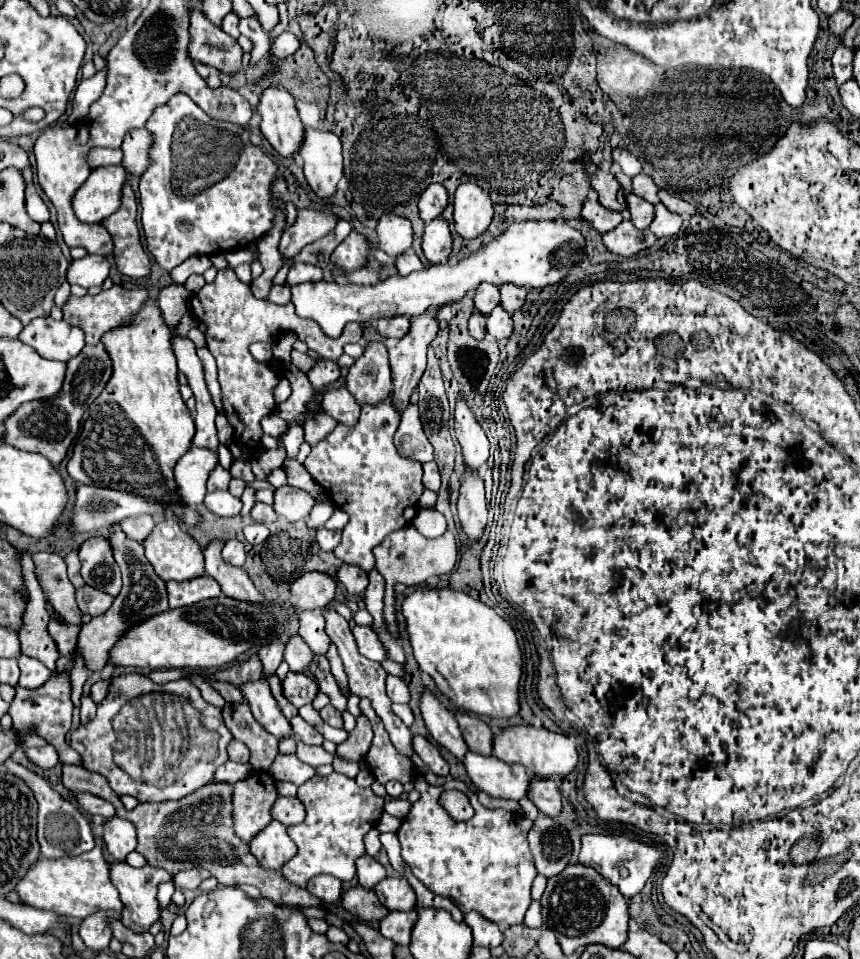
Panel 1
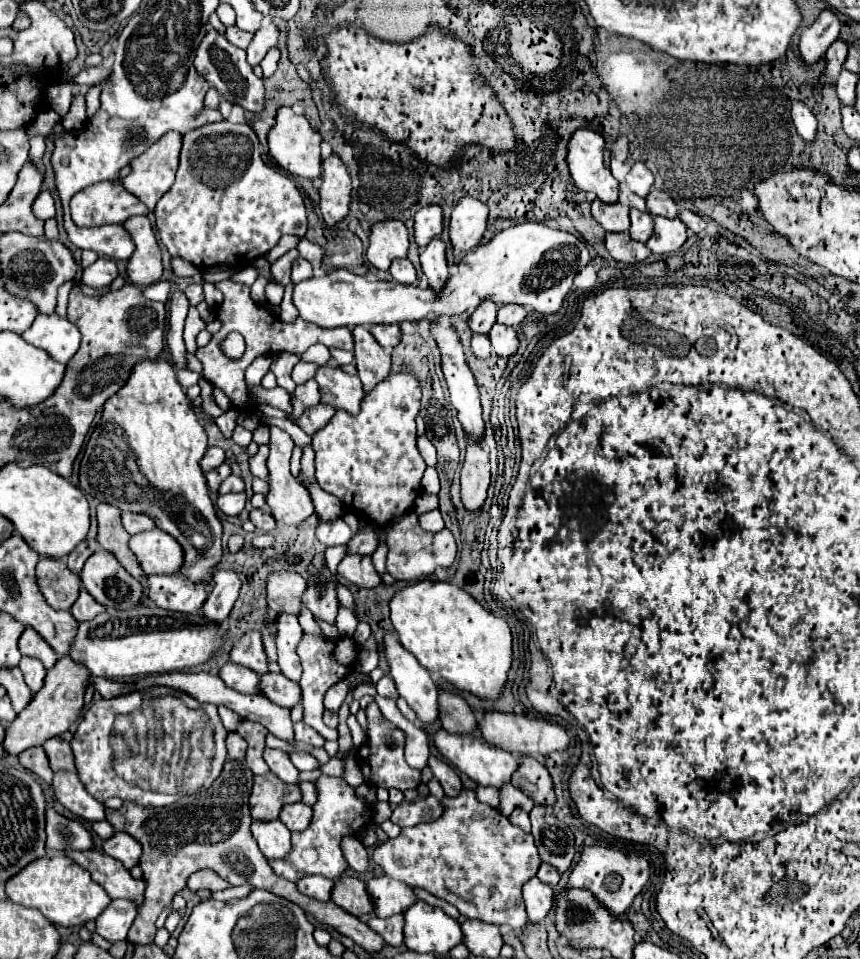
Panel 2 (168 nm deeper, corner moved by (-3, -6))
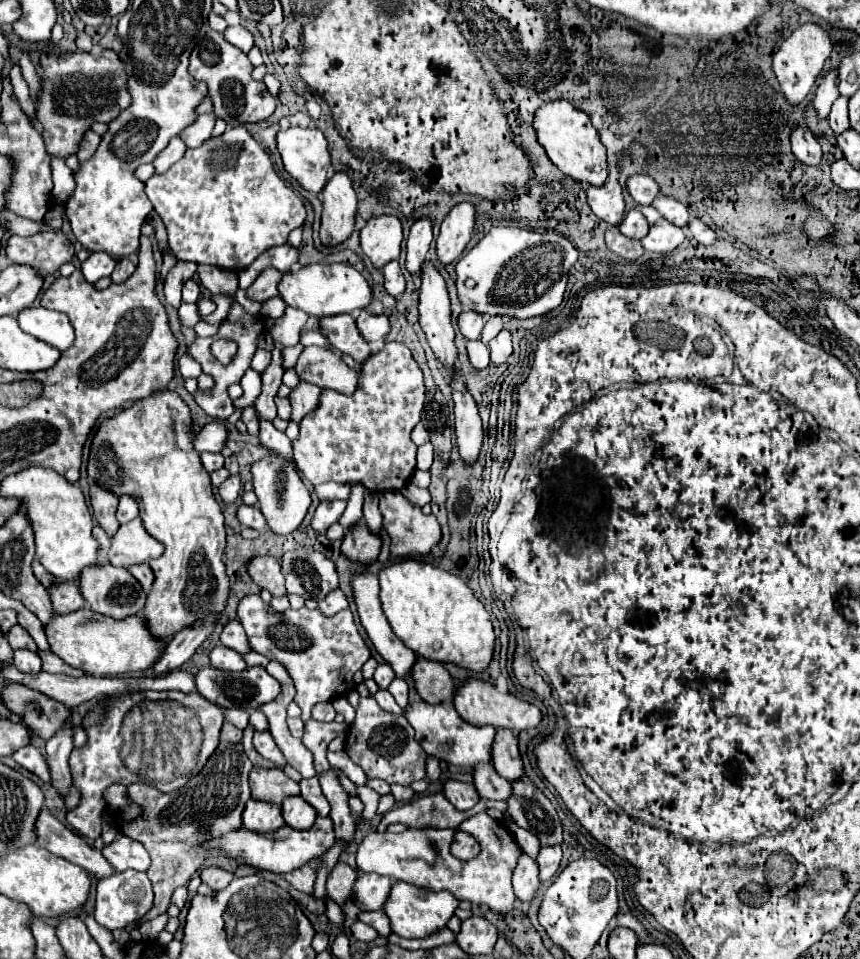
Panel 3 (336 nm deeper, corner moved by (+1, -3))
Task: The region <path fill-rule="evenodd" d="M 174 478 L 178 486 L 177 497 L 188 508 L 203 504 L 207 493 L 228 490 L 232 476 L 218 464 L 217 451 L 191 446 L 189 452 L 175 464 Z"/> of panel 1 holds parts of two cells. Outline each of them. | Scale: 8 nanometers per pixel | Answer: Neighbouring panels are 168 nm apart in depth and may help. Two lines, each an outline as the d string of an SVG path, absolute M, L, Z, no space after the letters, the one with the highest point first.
M191 446L189 452L175 464L174 478L178 486L177 497L188 508L203 504L207 494L206 481L210 471L218 464L217 451Z
M220 464L214 467L214 470L210 471L208 475L208 481L206 481L207 493L212 493L217 490L228 490L228 485L232 476L228 469L222 468Z

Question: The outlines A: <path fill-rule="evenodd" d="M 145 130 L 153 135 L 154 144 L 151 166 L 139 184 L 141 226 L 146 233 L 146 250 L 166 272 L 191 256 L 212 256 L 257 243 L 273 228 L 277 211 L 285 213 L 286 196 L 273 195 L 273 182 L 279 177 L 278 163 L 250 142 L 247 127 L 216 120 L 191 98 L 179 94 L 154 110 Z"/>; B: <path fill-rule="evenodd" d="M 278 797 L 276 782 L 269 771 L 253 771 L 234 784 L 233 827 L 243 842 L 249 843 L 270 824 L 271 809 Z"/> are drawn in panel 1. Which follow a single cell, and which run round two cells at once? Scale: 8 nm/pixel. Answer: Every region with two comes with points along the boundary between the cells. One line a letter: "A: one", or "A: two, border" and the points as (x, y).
A: one
B: one

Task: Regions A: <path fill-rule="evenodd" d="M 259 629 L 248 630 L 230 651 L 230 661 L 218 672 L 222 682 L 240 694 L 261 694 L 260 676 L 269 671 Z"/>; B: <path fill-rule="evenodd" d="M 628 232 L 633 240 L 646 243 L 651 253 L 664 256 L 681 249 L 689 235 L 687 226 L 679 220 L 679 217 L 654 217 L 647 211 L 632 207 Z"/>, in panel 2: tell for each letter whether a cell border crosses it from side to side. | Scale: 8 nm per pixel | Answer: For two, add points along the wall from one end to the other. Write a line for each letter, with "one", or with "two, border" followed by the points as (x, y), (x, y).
A: two, border (229, 661), (248, 667), (259, 676)
B: two, border (654, 217), (653, 231), (646, 242)

